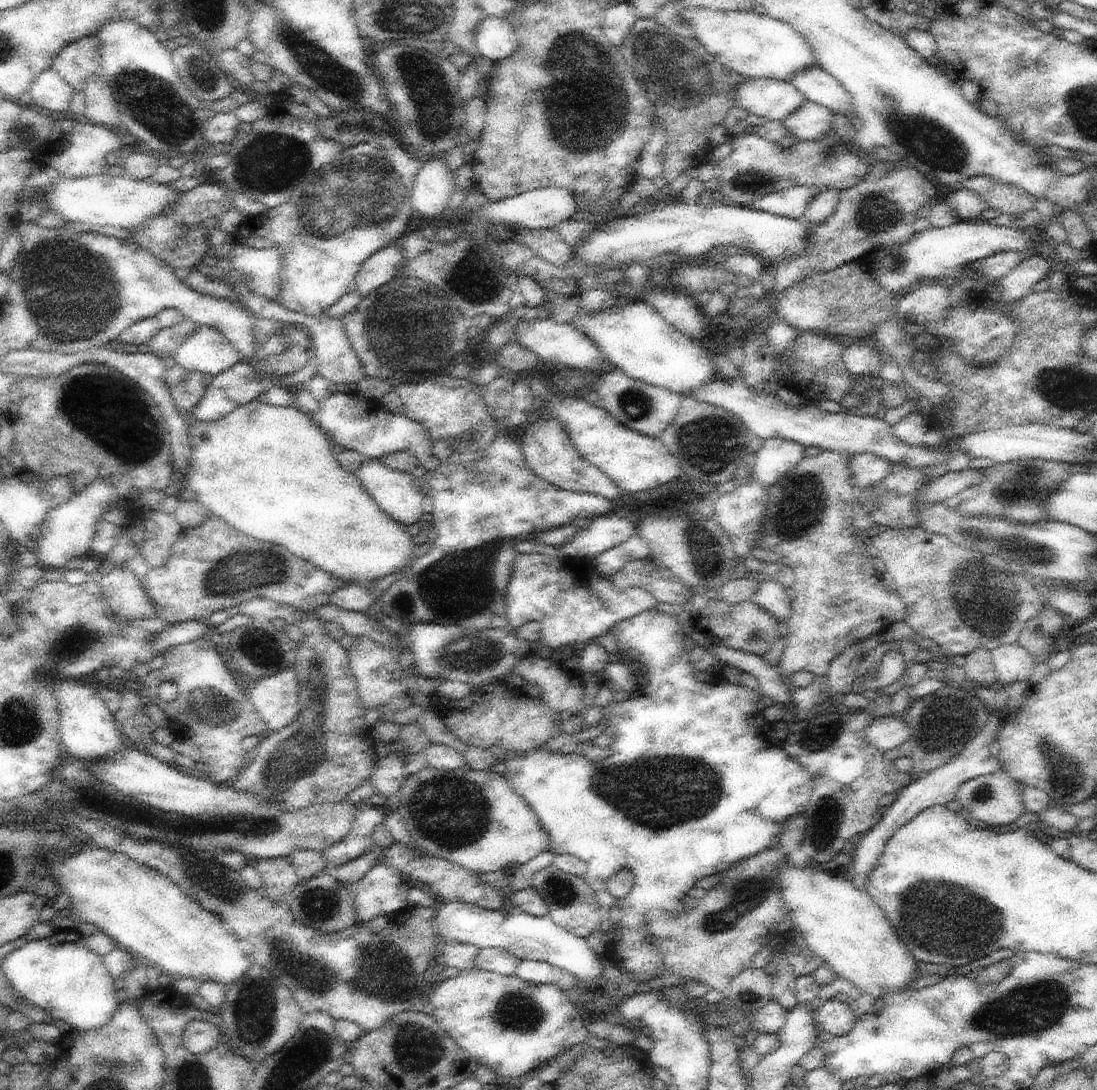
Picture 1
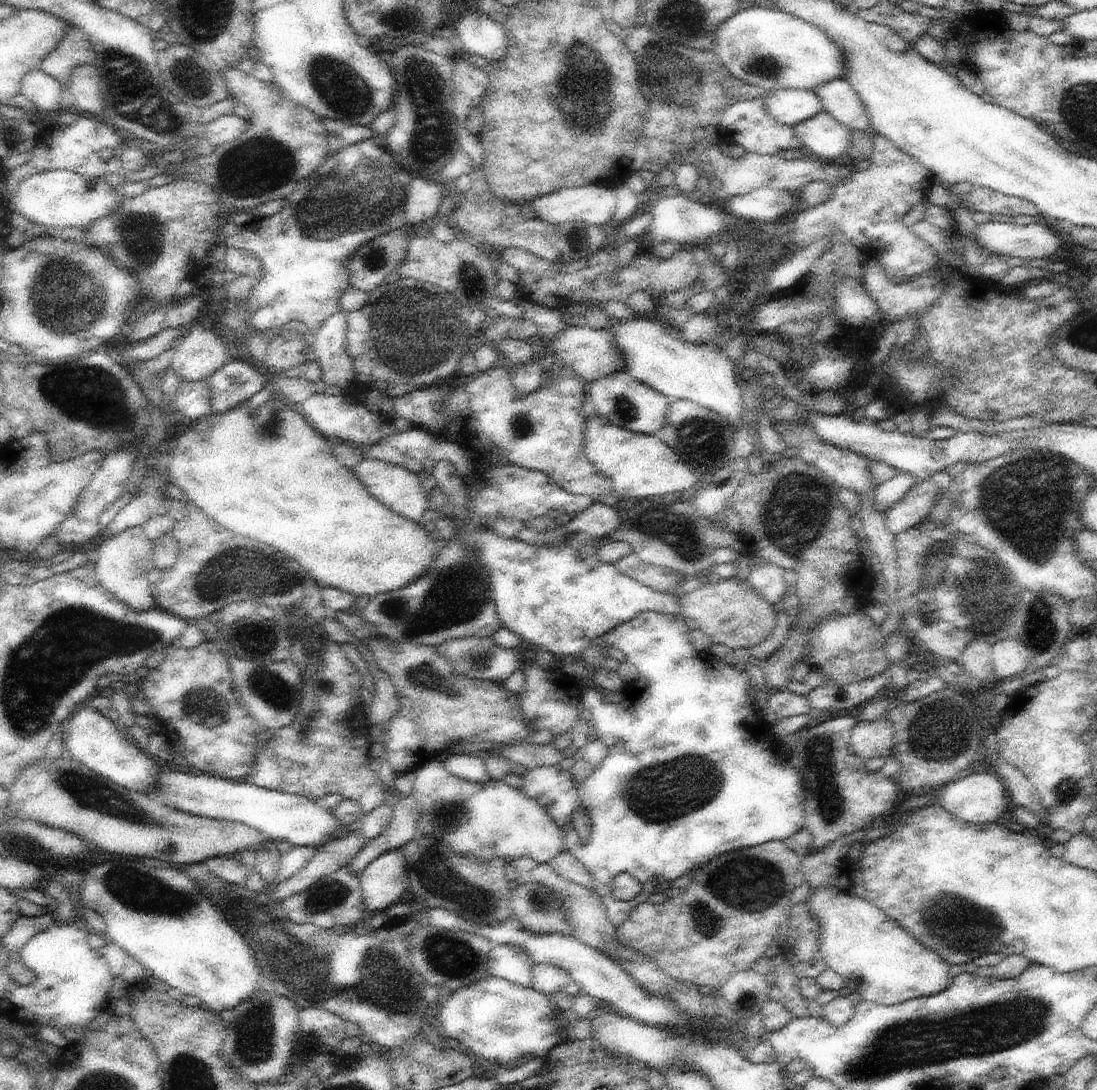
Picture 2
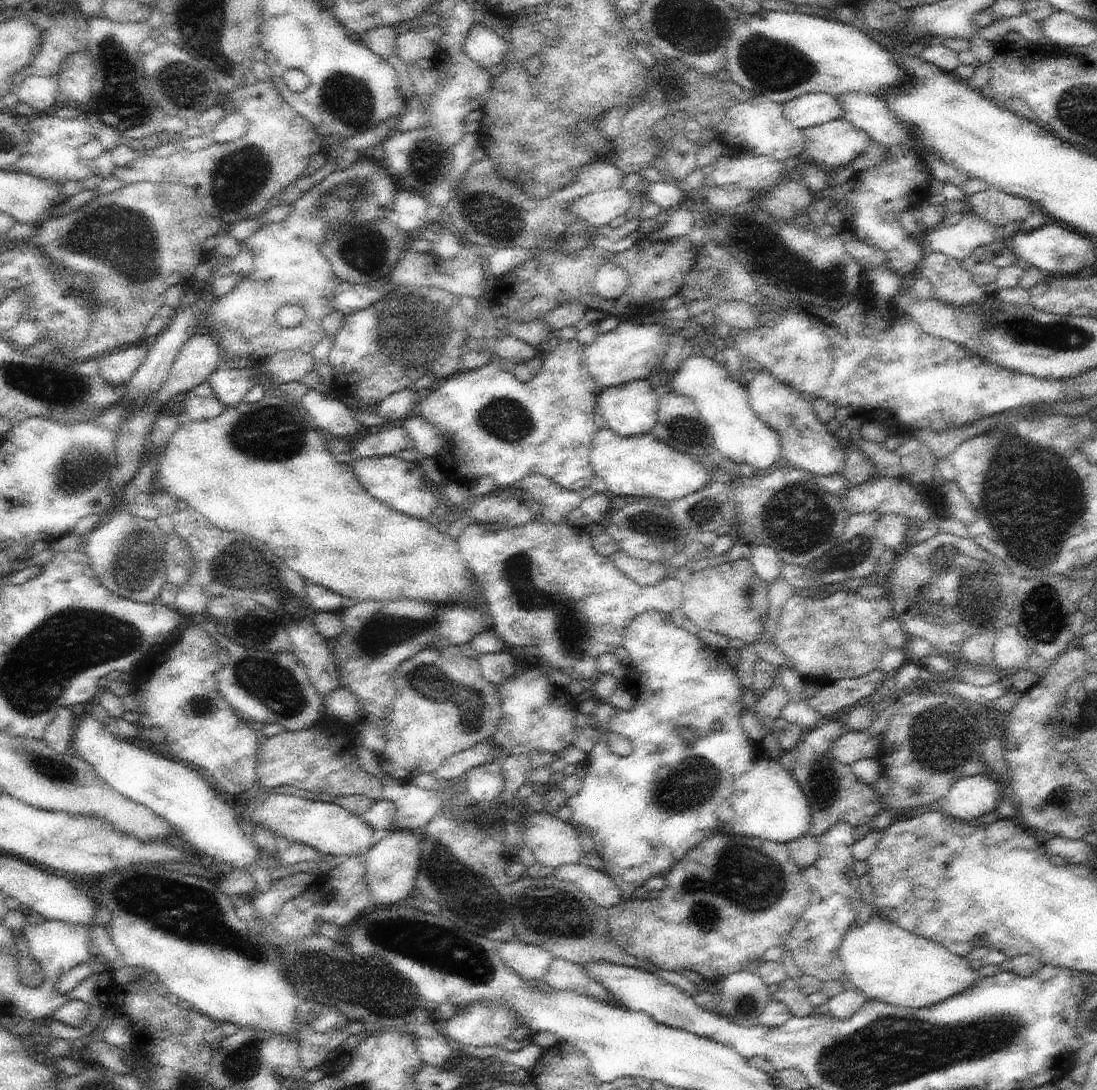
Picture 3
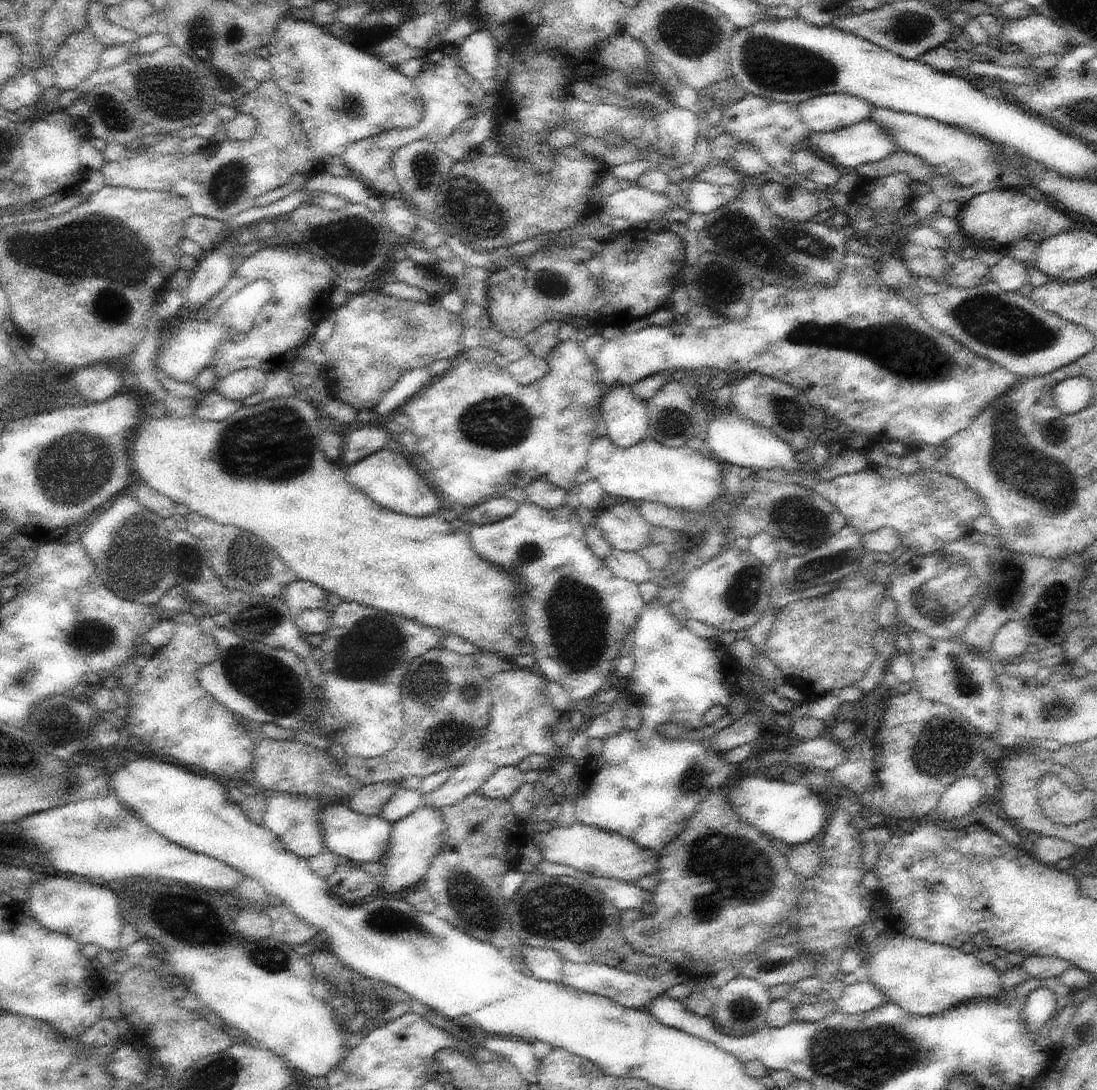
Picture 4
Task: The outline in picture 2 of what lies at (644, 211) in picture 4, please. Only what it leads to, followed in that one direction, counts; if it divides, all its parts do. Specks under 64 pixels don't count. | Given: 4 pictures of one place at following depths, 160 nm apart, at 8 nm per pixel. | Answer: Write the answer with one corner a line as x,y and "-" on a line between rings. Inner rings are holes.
591,184
555,190
550,194
537,198
529,205
538,217
553,225
562,226
564,223
574,221
582,221
591,225
602,225
608,224
612,220
617,207
616,197
615,189

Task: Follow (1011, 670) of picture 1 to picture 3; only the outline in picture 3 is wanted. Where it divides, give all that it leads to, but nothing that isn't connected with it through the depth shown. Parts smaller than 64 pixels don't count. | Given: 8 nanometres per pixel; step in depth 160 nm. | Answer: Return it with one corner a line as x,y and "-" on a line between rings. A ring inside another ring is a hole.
1014,626
1004,628
995,636
993,659
996,670
1019,670
1026,668
1033,650
1028,641

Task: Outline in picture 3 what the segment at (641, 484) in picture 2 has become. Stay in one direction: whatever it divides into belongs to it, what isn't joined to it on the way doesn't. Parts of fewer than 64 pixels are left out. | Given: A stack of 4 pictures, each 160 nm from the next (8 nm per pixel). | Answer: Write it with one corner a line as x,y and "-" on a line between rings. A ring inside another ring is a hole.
608,427
599,429
592,441
589,459
595,474
603,478
610,496
644,496
670,504
702,490
712,478
698,460
668,446
652,433
621,437

